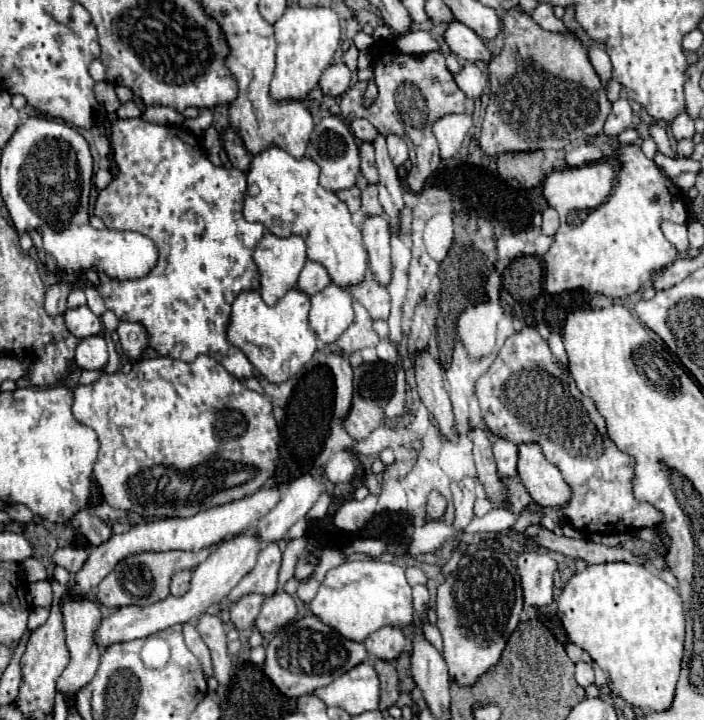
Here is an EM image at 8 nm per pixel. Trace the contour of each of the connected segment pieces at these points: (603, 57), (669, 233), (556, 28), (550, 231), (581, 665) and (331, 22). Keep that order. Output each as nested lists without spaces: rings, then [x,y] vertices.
[[[590,47],[588,55],[590,55],[590,61],[592,61],[598,77],[602,79],[602,83],[608,83],[612,79],[612,63],[610,63],[610,57],[608,57],[606,49]]]
[[[670,221],[662,223],[662,231],[666,235],[666,239],[678,249],[678,251],[686,251],[688,249],[688,233],[686,233],[686,225],[676,225]]]
[[[538,3],[538,7],[534,9],[532,17],[534,17],[534,21],[536,21],[540,27],[544,27],[544,29],[548,29],[548,31],[554,31],[554,33],[566,33],[564,23],[562,23],[560,19],[554,17],[552,5],[548,5],[548,3]]]
[[[548,207],[546,211],[542,211],[542,233],[544,235],[554,235],[558,231],[558,213],[556,209]]]
[[[586,661],[576,663],[576,681],[580,687],[588,687],[594,683],[594,669],[590,663],[586,663]]]
[[[288,7],[274,23],[276,35],[276,69],[270,83],[272,101],[304,101],[318,85],[322,71],[332,63],[340,43],[338,15],[328,7]]]

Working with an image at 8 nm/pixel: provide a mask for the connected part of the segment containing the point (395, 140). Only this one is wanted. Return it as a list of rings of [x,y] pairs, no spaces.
[[[388,135],[388,137],[386,137],[386,141],[388,141],[388,153],[390,153],[390,157],[392,157],[394,165],[396,165],[396,167],[400,167],[400,165],[408,159],[406,143],[404,143],[398,135]]]

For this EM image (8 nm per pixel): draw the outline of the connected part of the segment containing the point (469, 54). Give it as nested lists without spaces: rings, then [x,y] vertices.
[[[452,21],[442,39],[446,41],[446,45],[450,47],[450,51],[466,61],[488,61],[490,59],[490,49],[488,43],[484,39],[480,39],[472,29],[468,29],[466,25],[462,25],[460,21]]]

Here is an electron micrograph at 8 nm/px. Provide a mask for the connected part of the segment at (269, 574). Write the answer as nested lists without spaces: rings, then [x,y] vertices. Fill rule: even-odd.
[[[268,543],[260,553],[258,553],[258,561],[252,567],[252,571],[248,571],[240,583],[232,589],[232,593],[228,593],[226,597],[226,605],[234,605],[240,597],[248,595],[248,593],[260,593],[264,597],[272,595],[278,591],[278,569],[280,569],[280,561],[282,561],[282,553],[278,549],[276,543]]]

